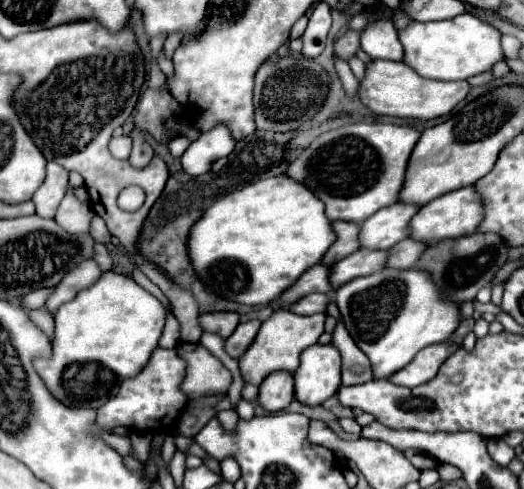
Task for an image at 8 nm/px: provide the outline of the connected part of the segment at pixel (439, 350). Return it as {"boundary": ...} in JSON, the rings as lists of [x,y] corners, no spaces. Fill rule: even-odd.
{"boundary":[[[473,317],[463,319],[461,325],[459,325],[459,329],[445,343],[437,343],[437,345],[429,345],[429,347],[421,349],[409,365],[405,365],[397,373],[393,373],[389,379],[395,385],[403,385],[403,387],[417,387],[417,385],[427,383],[429,379],[433,379],[437,375],[441,363],[451,353],[455,353],[457,347],[461,347],[465,335],[469,331],[473,331],[473,323],[475,323]]]}

